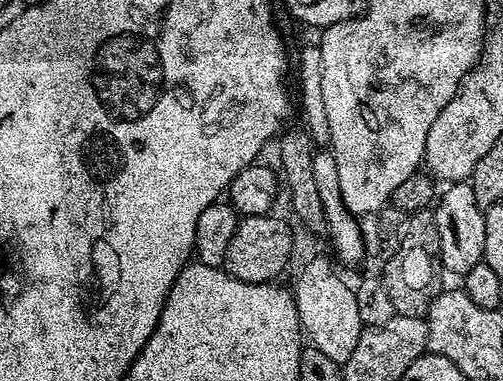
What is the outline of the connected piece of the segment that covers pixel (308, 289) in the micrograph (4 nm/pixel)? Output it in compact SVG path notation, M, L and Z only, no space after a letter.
M322 256L310 259L292 284L293 298L300 326L307 339L335 363L344 364L354 352L364 327L358 311L355 289L332 270L331 259Z

